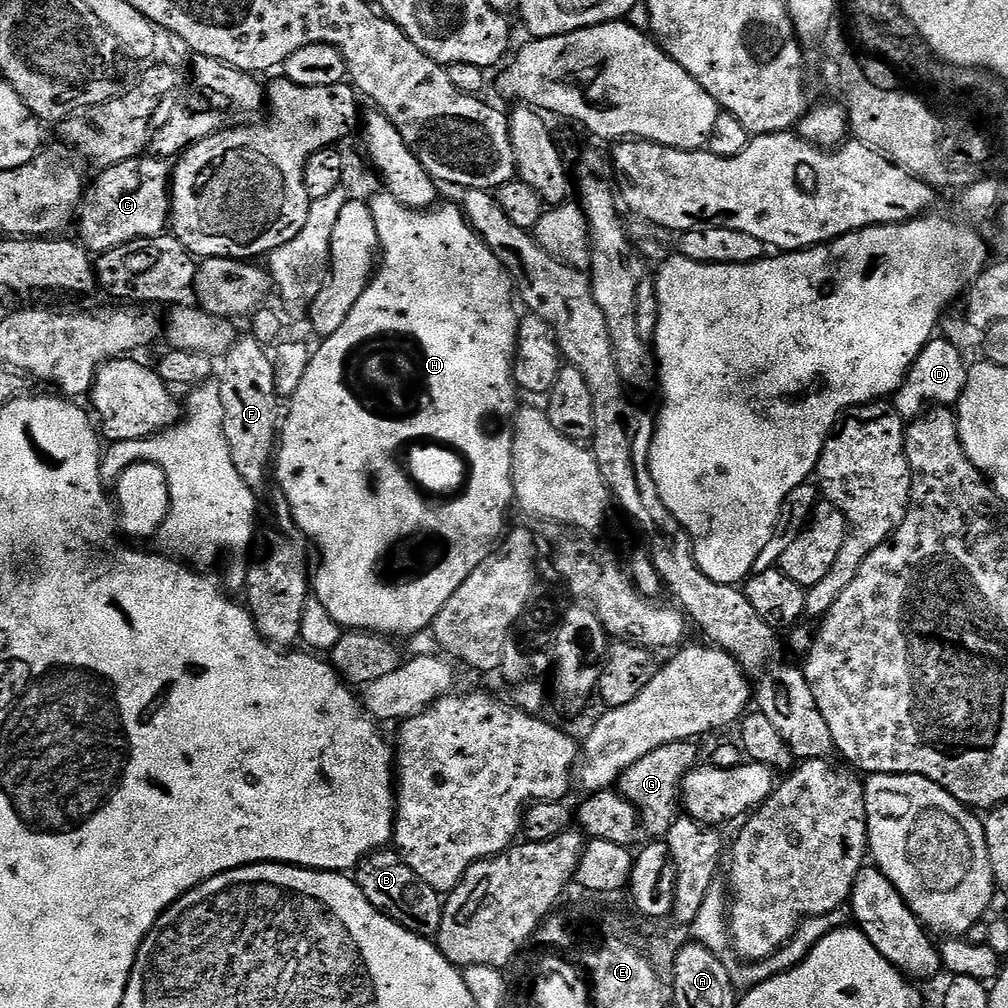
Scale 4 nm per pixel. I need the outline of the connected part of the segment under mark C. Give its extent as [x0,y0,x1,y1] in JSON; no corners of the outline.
[78,154,172,254]

